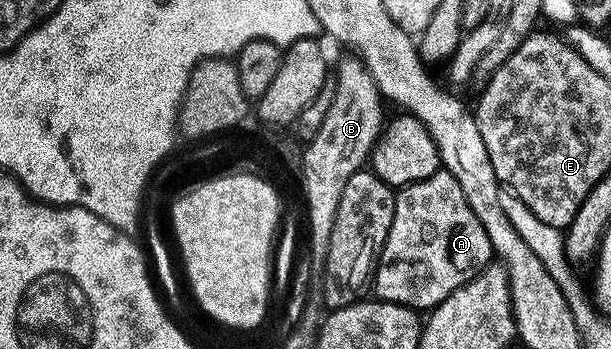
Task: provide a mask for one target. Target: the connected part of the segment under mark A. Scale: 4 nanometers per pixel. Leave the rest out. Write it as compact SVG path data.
M440 172L423 182L405 187L398 194L396 220L392 220L392 232L388 232L388 244L384 244L378 257L378 268L374 275L372 290L381 301L407 306L419 312L433 311L435 306L444 304L460 288L464 288L495 261L495 252L484 226L476 220L476 212L468 204L460 184L451 174Z

